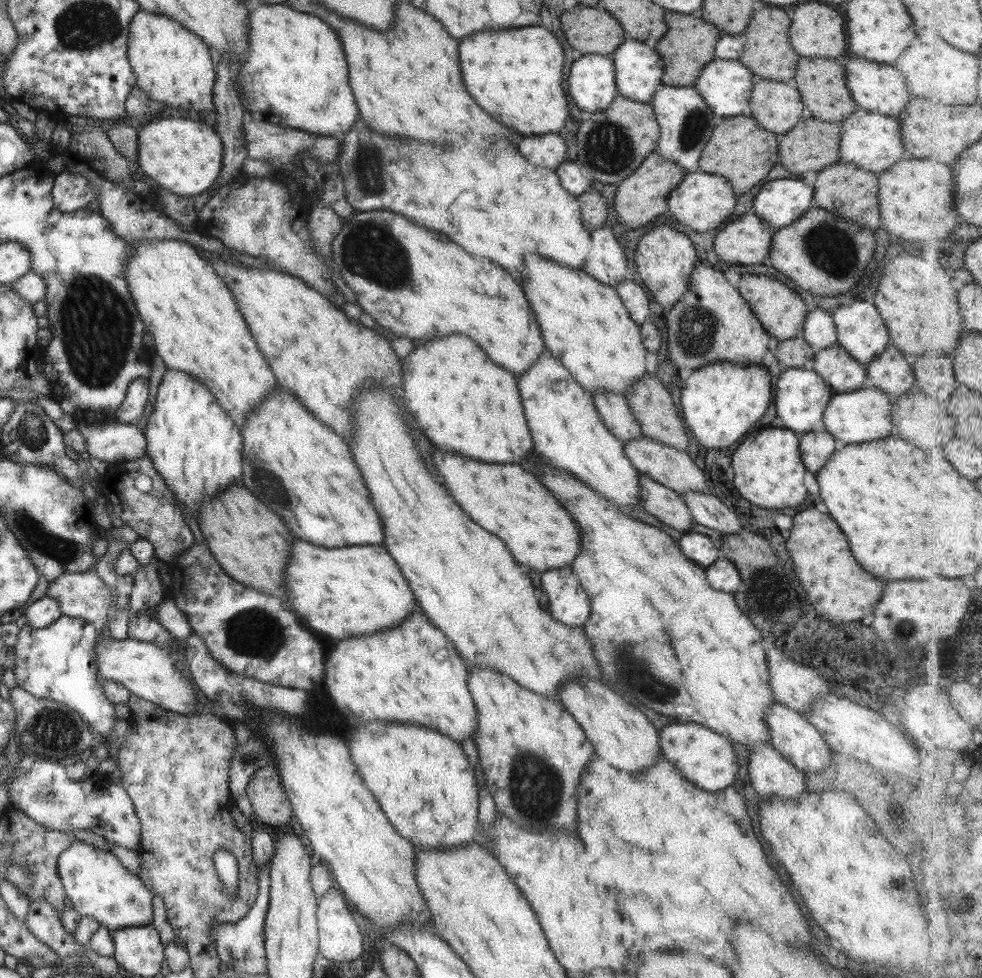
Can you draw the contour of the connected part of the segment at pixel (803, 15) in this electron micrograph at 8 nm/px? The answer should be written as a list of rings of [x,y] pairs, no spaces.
[[[801,4],[791,16],[789,42],[801,56],[837,58],[845,50],[843,18],[827,6]]]

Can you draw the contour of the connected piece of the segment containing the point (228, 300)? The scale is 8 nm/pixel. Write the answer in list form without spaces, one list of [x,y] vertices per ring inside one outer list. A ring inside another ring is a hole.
[[[164,239],[142,241],[141,243],[134,243],[131,246],[134,252],[124,271],[127,290],[133,300],[139,318],[143,321],[143,325],[145,325],[146,332],[149,332],[153,337],[153,344],[157,356],[164,362],[166,369],[180,371],[191,379],[195,378],[195,380],[199,380],[199,382],[211,392],[211,396],[215,398],[215,402],[217,402],[217,404],[227,412],[227,416],[235,422],[235,426],[241,429],[243,422],[245,422],[245,416],[247,416],[253,408],[257,408],[257,406],[273,392],[273,388],[275,388],[275,377],[273,373],[271,373],[270,366],[267,364],[267,361],[265,361],[265,357],[263,357],[261,351],[257,348],[257,343],[255,343],[255,339],[251,336],[247,328],[247,323],[245,323],[245,319],[243,319],[243,315],[241,315],[239,309],[237,309],[237,303],[235,303],[235,300],[232,298],[231,291],[229,291],[223,279],[215,273],[213,267],[209,266],[209,261],[203,253],[187,243],[173,239]]]

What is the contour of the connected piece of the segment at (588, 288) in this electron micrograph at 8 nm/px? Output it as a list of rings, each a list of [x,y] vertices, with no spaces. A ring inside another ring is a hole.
[[[525,254],[525,266],[529,276],[520,286],[539,324],[543,346],[585,392],[593,395],[603,390],[624,396],[637,378],[648,374],[639,325],[629,318],[615,289],[593,280],[582,269],[563,267],[533,254]]]

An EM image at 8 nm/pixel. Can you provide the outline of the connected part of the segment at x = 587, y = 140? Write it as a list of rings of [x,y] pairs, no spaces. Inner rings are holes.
[[[617,94],[605,110],[591,114],[579,124],[577,162],[591,172],[591,178],[603,184],[618,184],[627,178],[649,154],[655,152],[659,125],[650,103],[638,103]]]

